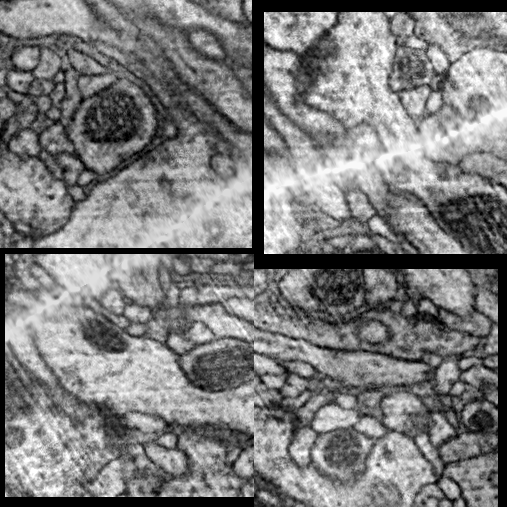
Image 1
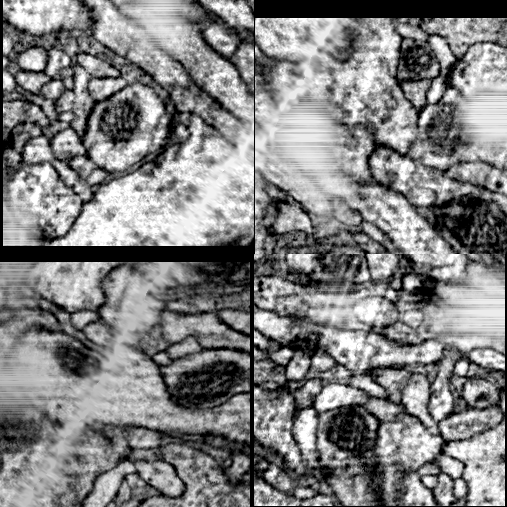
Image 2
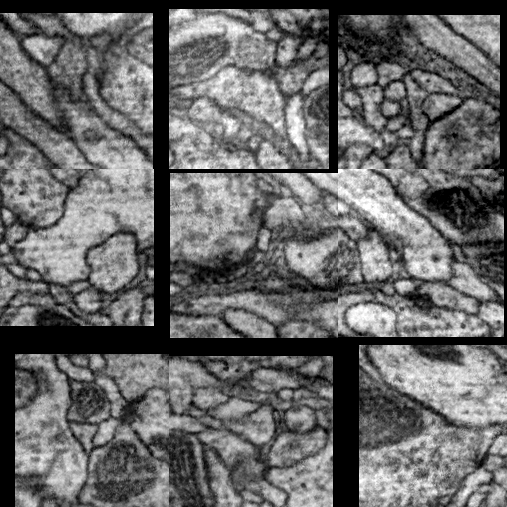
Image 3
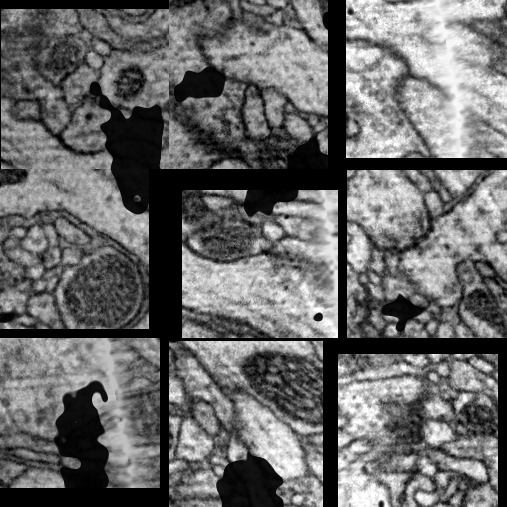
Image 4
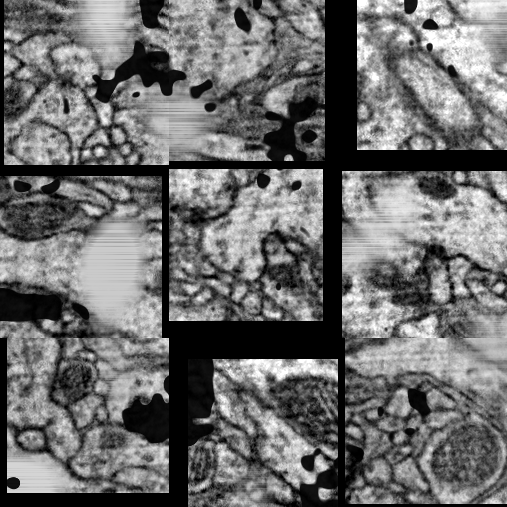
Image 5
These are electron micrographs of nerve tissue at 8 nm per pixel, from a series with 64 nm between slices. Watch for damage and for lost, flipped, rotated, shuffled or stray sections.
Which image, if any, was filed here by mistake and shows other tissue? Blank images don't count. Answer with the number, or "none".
none

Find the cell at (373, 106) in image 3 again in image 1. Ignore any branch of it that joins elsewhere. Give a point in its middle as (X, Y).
(20, 80)

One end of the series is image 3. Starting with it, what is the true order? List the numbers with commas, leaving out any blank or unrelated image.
3, 2, 1, 5, 4

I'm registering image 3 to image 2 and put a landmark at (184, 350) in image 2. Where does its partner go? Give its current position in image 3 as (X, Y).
(174, 22)

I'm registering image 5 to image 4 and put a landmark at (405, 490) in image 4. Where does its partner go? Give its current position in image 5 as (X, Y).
(83, 143)

